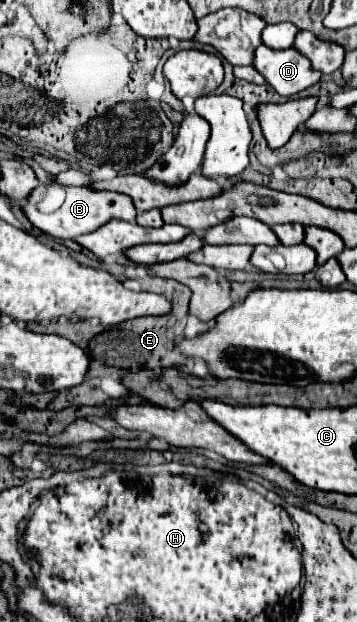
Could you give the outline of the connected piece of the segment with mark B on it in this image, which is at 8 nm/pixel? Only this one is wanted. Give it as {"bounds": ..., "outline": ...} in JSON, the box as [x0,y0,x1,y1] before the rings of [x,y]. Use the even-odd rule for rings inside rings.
{"bounds":[24,185,138,239],"outline":[[[38,185],[36,191],[32,191],[30,201],[24,205],[24,213],[44,233],[58,237],[58,239],[76,239],[78,235],[90,233],[98,229],[100,225],[108,223],[110,219],[122,219],[122,221],[134,221],[138,211],[128,195],[122,193],[112,193],[112,191],[92,191],[88,187],[62,187],[62,185]],[[52,189],[62,191],[60,193],[50,193]]]}

